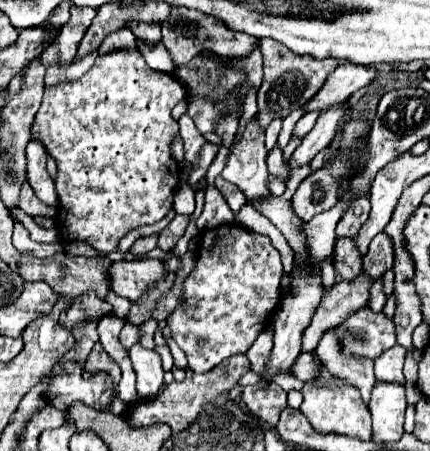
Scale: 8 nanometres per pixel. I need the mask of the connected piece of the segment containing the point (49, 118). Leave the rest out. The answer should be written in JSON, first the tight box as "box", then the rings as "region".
{"box":[34,50,186,252],"region":[[[118,50],[118,52],[110,52],[106,56],[98,56],[96,64],[78,80],[68,82],[68,84],[60,84],[56,88],[46,88],[44,90],[44,100],[42,106],[34,118],[34,132],[38,136],[38,140],[46,146],[48,154],[56,160],[58,166],[58,176],[56,176],[56,192],[60,198],[60,212],[56,216],[56,226],[60,230],[60,234],[64,236],[64,240],[72,242],[72,240],[80,240],[90,244],[94,250],[98,252],[116,252],[120,240],[140,228],[140,226],[148,226],[148,224],[156,224],[160,222],[170,210],[172,210],[172,198],[174,198],[174,190],[180,182],[180,166],[178,162],[172,158],[172,142],[174,136],[178,134],[178,122],[170,116],[172,108],[186,96],[184,88],[180,86],[180,82],[172,76],[172,74],[164,74],[164,72],[156,72],[152,68],[148,68],[148,64],[144,62],[142,54],[138,50]]]}

